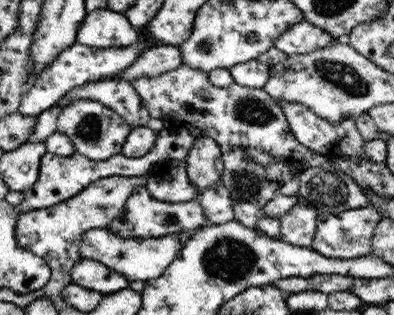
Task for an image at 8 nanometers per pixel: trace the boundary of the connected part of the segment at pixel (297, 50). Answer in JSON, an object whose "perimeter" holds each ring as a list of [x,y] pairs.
{"perimeter":[[[304,20],[287,28],[273,46],[288,55],[306,54],[328,46],[332,41],[349,42],[347,35],[333,36]]]}

